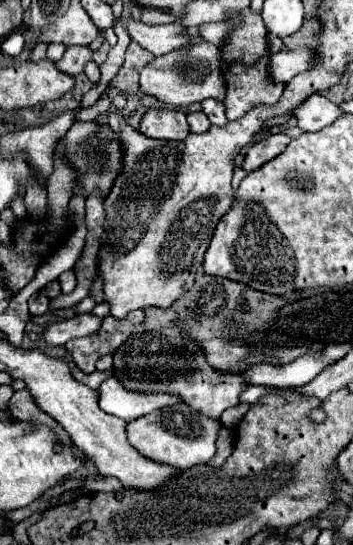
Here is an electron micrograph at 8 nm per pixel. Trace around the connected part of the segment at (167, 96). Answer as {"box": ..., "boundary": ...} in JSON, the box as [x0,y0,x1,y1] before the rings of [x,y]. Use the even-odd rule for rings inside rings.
{"box":[141,43,225,105],"boundary":[[[197,43],[189,49],[179,49],[175,53],[155,57],[153,63],[149,63],[141,71],[141,91],[147,95],[157,97],[163,103],[169,105],[191,105],[201,103],[203,99],[225,99],[225,79],[221,77],[221,65],[219,65],[219,47],[211,43]],[[189,67],[193,67],[193,73],[189,77]]]}

